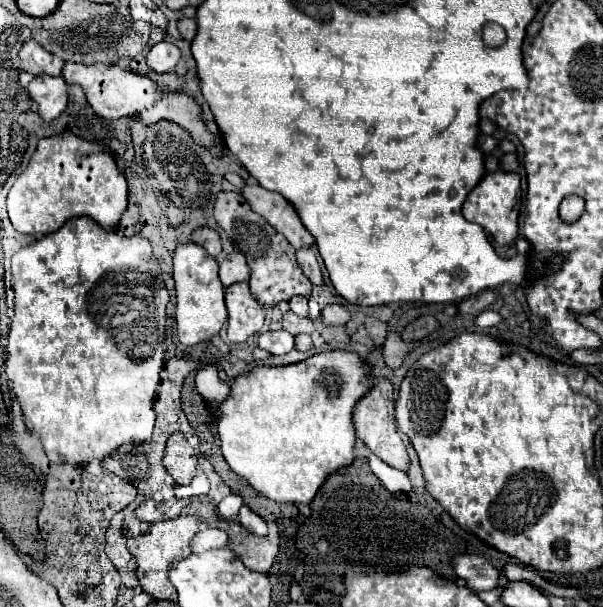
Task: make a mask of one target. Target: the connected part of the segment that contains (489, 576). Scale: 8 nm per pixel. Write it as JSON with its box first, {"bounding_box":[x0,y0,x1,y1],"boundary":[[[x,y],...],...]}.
{"bounding_box":[453,554,499,590],"boundary":[[[477,554],[455,556],[453,568],[457,576],[467,580],[467,586],[473,590],[493,590],[499,582],[499,570]]]}

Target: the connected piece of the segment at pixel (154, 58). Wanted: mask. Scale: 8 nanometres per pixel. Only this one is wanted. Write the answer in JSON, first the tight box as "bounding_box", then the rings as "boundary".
{"bounding_box":[147,42,179,72],"boundary":[[[159,42],[155,44],[147,54],[147,64],[155,72],[173,72],[179,62],[179,48],[171,42]]]}

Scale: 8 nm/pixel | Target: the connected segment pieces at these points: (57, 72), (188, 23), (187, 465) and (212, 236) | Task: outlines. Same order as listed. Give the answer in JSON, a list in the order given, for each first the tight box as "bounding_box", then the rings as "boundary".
[{"bounding_box":[19,40,65,76],"boundary":[[[27,40],[19,52],[21,56],[21,70],[31,72],[35,76],[49,74],[49,76],[61,76],[65,60],[47,52],[43,46],[39,46],[35,40]]]},{"bounding_box":[177,18,197,40],"boundary":[[[181,18],[179,24],[177,24],[177,28],[179,28],[179,32],[181,32],[181,36],[185,40],[193,40],[195,34],[197,34],[197,22],[189,20],[189,18]]]},{"bounding_box":[163,432,197,484],"boundary":[[[179,432],[174,433],[167,440],[163,466],[167,468],[167,472],[173,476],[177,484],[189,484],[195,477],[195,468],[197,468],[195,456],[196,451],[187,444],[185,436]]]},{"bounding_box":[191,226,221,256],"boundary":[[[201,226],[193,232],[193,238],[191,238],[195,244],[203,246],[211,256],[219,256],[221,254],[221,238],[215,230],[207,228],[207,226]]]}]

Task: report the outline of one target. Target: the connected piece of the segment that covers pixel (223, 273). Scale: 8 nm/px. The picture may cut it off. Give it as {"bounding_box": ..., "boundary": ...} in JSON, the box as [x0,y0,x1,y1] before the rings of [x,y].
{"bounding_box":[219,252,249,286],"boundary":[[[231,252],[223,262],[221,262],[221,270],[219,270],[221,282],[225,286],[231,286],[235,282],[243,282],[249,280],[249,266],[243,258],[241,252]]]}

